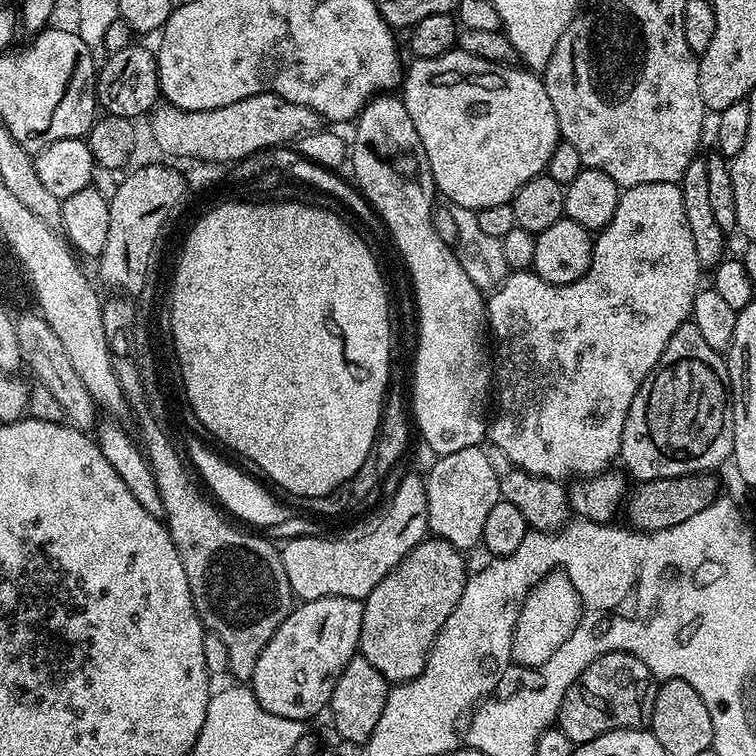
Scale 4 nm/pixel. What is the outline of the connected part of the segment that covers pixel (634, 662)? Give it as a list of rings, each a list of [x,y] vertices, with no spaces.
[[[607,652],[590,662],[590,666],[586,666],[586,670],[582,670],[582,674],[566,690],[560,703],[558,726],[566,734],[566,738],[572,740],[573,745],[585,744],[619,728],[643,729],[651,721],[657,687],[657,681],[646,662],[629,652]]]

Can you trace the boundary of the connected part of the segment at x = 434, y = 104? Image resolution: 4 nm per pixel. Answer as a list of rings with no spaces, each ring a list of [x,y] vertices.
[[[459,50],[447,52],[438,58],[426,58],[425,60],[416,58],[411,62],[413,64],[409,68],[407,65],[402,76],[402,99],[410,118],[414,121],[414,130],[418,130],[418,134],[422,138],[422,146],[426,150],[426,158],[430,162],[430,170],[436,183],[437,193],[443,199],[445,196],[449,200],[445,200],[449,205],[479,210],[486,206],[509,203],[516,191],[522,186],[526,186],[526,182],[530,182],[530,178],[541,175],[547,169],[550,154],[554,154],[554,146],[560,143],[562,137],[558,118],[554,114],[554,106],[550,106],[550,94],[546,94],[544,81],[535,71],[524,66],[486,62],[486,58],[474,58],[474,54],[466,54]]]

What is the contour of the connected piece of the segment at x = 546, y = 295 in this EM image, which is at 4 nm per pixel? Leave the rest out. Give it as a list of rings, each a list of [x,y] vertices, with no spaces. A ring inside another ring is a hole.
[[[650,182],[649,184],[643,184],[642,186],[634,186],[633,188],[625,188],[621,191],[620,201],[618,202],[618,210],[614,210],[614,218],[605,226],[600,229],[598,235],[595,237],[592,245],[592,261],[590,266],[586,270],[586,274],[582,274],[582,278],[578,278],[574,282],[569,284],[551,284],[546,282],[537,276],[535,271],[532,270],[516,270],[509,275],[508,279],[495,289],[487,297],[486,300],[486,324],[492,332],[496,335],[496,344],[500,347],[500,365],[497,363],[494,368],[494,384],[498,389],[500,387],[500,401],[497,402],[496,408],[496,421],[493,419],[490,424],[490,441],[509,460],[509,465],[515,466],[521,472],[529,472],[535,476],[542,476],[545,480],[558,480],[561,482],[571,481],[573,478],[583,478],[585,476],[598,476],[601,472],[605,471],[609,467],[608,464],[613,459],[614,461],[620,455],[620,439],[622,438],[622,430],[624,429],[624,423],[626,422],[626,416],[630,410],[630,402],[634,402],[634,394],[638,394],[638,386],[642,386],[642,382],[647,376],[651,376],[656,364],[662,358],[662,354],[666,350],[666,346],[670,342],[670,338],[674,338],[674,332],[678,330],[678,326],[689,323],[692,315],[692,303],[696,297],[697,292],[702,287],[702,281],[700,281],[700,275],[702,275],[702,269],[698,262],[698,250],[694,250],[694,237],[690,235],[690,222],[686,222],[686,206],[682,206],[682,190],[679,184],[671,184],[670,182]]]

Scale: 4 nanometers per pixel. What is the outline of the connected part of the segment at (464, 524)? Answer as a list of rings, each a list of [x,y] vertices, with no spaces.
[[[477,446],[466,450],[454,450],[454,454],[446,454],[433,459],[432,469],[426,472],[424,485],[428,499],[428,530],[435,539],[445,540],[461,550],[469,550],[482,541],[482,530],[486,527],[486,518],[491,508],[500,500],[501,473],[496,473],[492,460]]]

